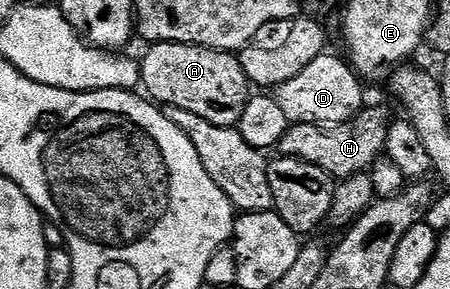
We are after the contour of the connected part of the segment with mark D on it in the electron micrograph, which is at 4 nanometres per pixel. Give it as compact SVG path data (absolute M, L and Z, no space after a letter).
M322 53L297 77L275 89L273 96L288 124L319 124L330 127L347 123L364 110L367 100L356 71L342 56L339 58L329 54Z

